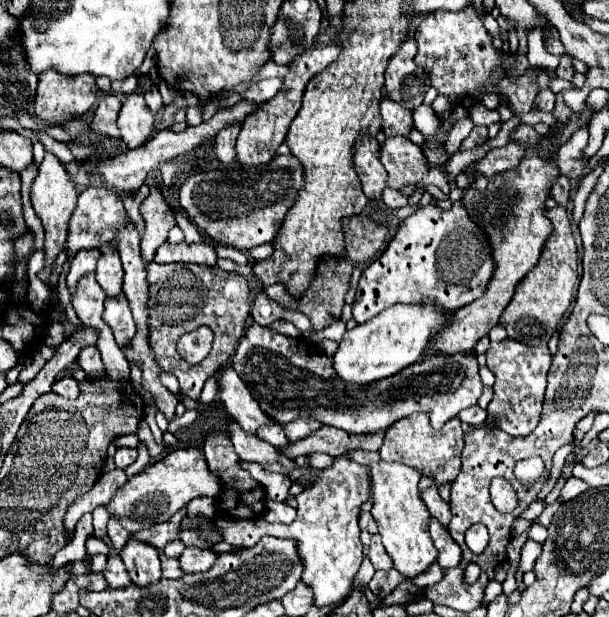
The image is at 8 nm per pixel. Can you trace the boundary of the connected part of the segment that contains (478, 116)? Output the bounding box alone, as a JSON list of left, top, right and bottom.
[469,103,501,126]

